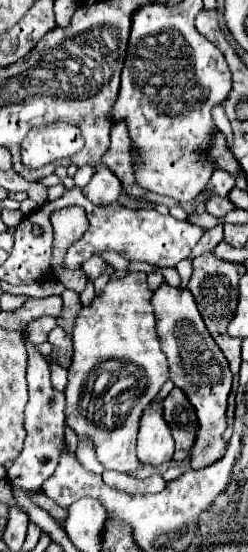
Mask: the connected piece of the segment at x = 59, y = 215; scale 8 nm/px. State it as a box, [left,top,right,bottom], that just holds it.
[51,206,87,264]

